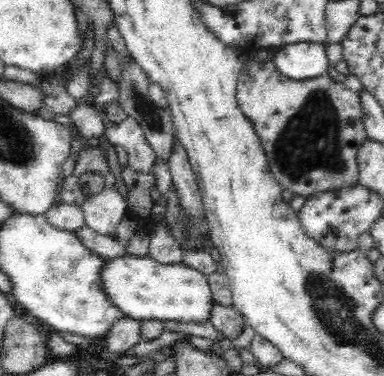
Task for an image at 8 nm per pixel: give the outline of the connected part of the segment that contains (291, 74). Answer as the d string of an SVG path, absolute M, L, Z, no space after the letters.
M310 42L286 44L273 62L276 71L294 81L326 75L329 64L325 45Z

